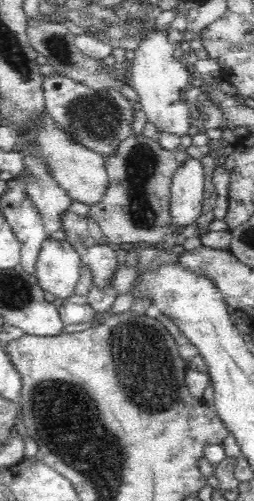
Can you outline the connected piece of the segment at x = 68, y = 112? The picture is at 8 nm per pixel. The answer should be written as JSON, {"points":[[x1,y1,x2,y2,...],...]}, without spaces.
{"points":[[53,74,47,75,43,82,46,113,51,116,72,140,89,150,99,153,105,159,115,156,119,145,133,136,134,106,120,90,114,88,93,88,85,83,77,84,73,79]]}

